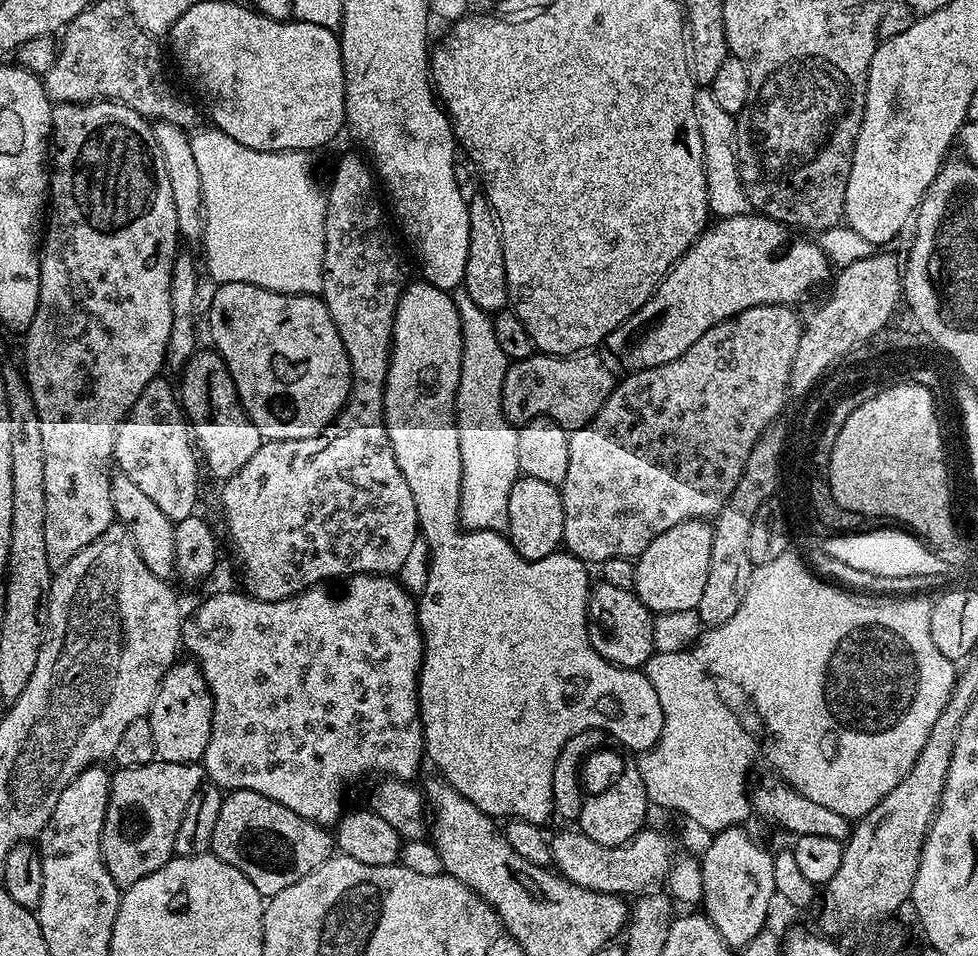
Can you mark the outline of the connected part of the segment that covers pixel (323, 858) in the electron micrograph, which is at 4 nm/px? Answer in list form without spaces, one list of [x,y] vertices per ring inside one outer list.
[[[254,790],[229,791],[222,802],[222,810],[218,810],[218,823],[214,825],[210,852],[222,862],[242,870],[242,874],[246,874],[246,878],[254,882],[254,890],[258,890],[260,896],[271,898],[274,894],[286,890],[286,886],[294,886],[294,882],[306,878],[310,870],[322,866],[322,862],[326,862],[328,857],[333,855],[334,836],[327,827],[294,814],[294,810],[286,810],[286,806]]]

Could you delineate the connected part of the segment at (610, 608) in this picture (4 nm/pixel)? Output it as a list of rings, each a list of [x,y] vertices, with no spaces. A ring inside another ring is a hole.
[[[603,582],[591,585],[588,593],[588,633],[590,642],[602,658],[619,668],[643,669],[650,659],[654,646],[652,622],[654,614],[636,596],[635,591],[622,586],[610,586]]]

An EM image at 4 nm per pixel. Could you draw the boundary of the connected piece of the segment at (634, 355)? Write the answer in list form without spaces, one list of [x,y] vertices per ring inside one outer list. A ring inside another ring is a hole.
[[[759,214],[726,216],[717,219],[715,222],[709,223],[707,227],[705,227],[696,241],[686,250],[686,254],[682,254],[682,258],[676,261],[676,264],[671,270],[664,275],[663,282],[652,291],[652,296],[649,300],[647,300],[625,324],[620,324],[608,335],[606,349],[608,348],[609,354],[624,367],[623,371],[625,373],[637,372],[638,370],[649,368],[650,366],[662,366],[666,362],[670,362],[674,358],[686,354],[686,350],[690,350],[690,346],[694,346],[694,342],[698,342],[698,338],[702,338],[702,334],[706,334],[706,330],[710,330],[718,322],[722,322],[734,314],[738,314],[742,310],[750,310],[754,306],[766,306],[767,304],[795,305],[795,300],[802,299],[803,296],[811,290],[812,284],[820,284],[824,279],[826,279],[825,281],[829,279],[828,269],[830,269],[830,263],[827,254],[822,251],[817,241],[809,238],[807,235],[797,234],[789,225],[782,224],[779,220],[772,220],[768,216]]]

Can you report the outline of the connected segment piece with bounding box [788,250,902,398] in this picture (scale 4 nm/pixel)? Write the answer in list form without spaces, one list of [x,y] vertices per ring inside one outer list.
[[[880,250],[861,260],[850,262],[836,273],[836,281],[835,276],[831,281],[832,293],[829,294],[828,301],[806,320],[800,333],[798,354],[794,354],[788,383],[789,393],[793,397],[807,397],[845,356],[860,344],[879,337],[889,327],[888,319],[895,314],[896,307],[901,307],[902,264],[888,250]]]

